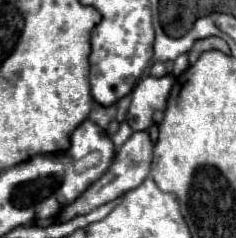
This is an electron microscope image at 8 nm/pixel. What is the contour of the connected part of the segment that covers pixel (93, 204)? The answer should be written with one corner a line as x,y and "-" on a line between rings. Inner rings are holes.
140,130
140,132
134,132
126,142
124,146
116,152
116,158
110,166
110,170
100,178
96,180
80,198
76,198
72,204
64,206
60,212
58,212
58,222
64,222
64,220
70,220
78,214
86,214
110,200
116,200
120,198
122,194
126,194
128,190
134,190
136,186
140,186
144,182
144,178
150,174
150,164
152,164
152,138
150,138
150,132
148,130

